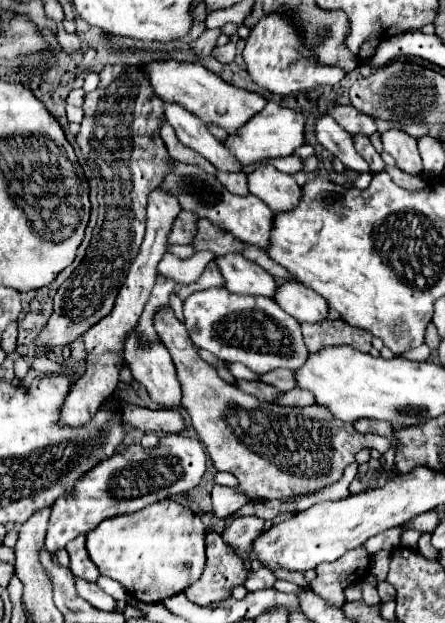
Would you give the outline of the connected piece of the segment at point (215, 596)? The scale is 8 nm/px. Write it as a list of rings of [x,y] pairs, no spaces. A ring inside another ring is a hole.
[[[206,535],[206,567],[202,577],[184,591],[197,605],[210,605],[230,597],[234,585],[242,585],[246,569],[242,559],[222,541],[222,535]]]

